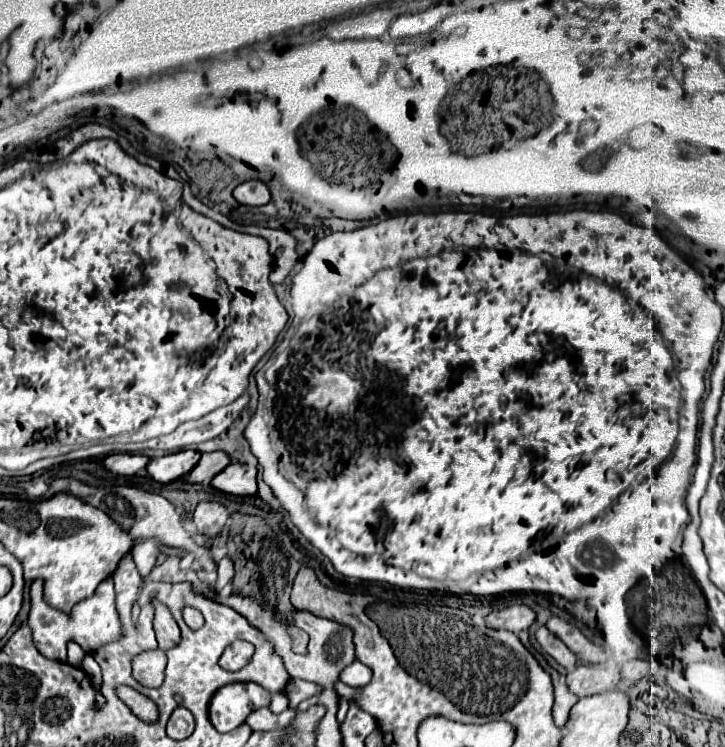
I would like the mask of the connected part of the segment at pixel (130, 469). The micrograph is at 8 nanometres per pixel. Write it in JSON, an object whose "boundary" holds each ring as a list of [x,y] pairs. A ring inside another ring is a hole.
{"boundary":[[[126,453],[108,455],[104,463],[116,475],[128,477],[128,475],[134,475],[136,473],[136,453],[130,453],[130,455],[126,455]]]}

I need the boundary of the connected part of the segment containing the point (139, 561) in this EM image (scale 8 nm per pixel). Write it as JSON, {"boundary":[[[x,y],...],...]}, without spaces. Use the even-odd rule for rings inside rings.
{"boundary":[[[154,539],[140,541],[140,543],[136,543],[136,547],[132,549],[134,563],[136,563],[136,567],[138,567],[138,571],[140,571],[142,575],[150,575],[150,571],[156,567],[158,555],[160,555],[160,549],[158,549],[158,541],[154,541]]]}

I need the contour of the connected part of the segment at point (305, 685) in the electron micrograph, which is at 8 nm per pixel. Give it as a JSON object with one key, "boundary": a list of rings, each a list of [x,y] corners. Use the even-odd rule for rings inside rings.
{"boundary":[[[290,679],[290,709],[294,709],[300,701],[304,701],[306,697],[312,697],[312,695],[318,695],[322,689],[318,685],[312,685],[310,681],[302,681],[302,679]]]}

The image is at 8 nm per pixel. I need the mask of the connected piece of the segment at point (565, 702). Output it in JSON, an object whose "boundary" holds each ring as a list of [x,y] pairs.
{"boundary":[[[536,653],[536,657],[538,657],[540,665],[552,675],[552,681],[554,681],[554,697],[556,697],[556,701],[554,701],[554,723],[562,729],[562,727],[566,725],[568,717],[570,717],[570,709],[578,703],[578,697],[574,697],[574,693],[570,693],[570,689],[566,689],[564,677],[562,677],[554,667],[550,667],[550,665],[542,659],[542,655]]]}

